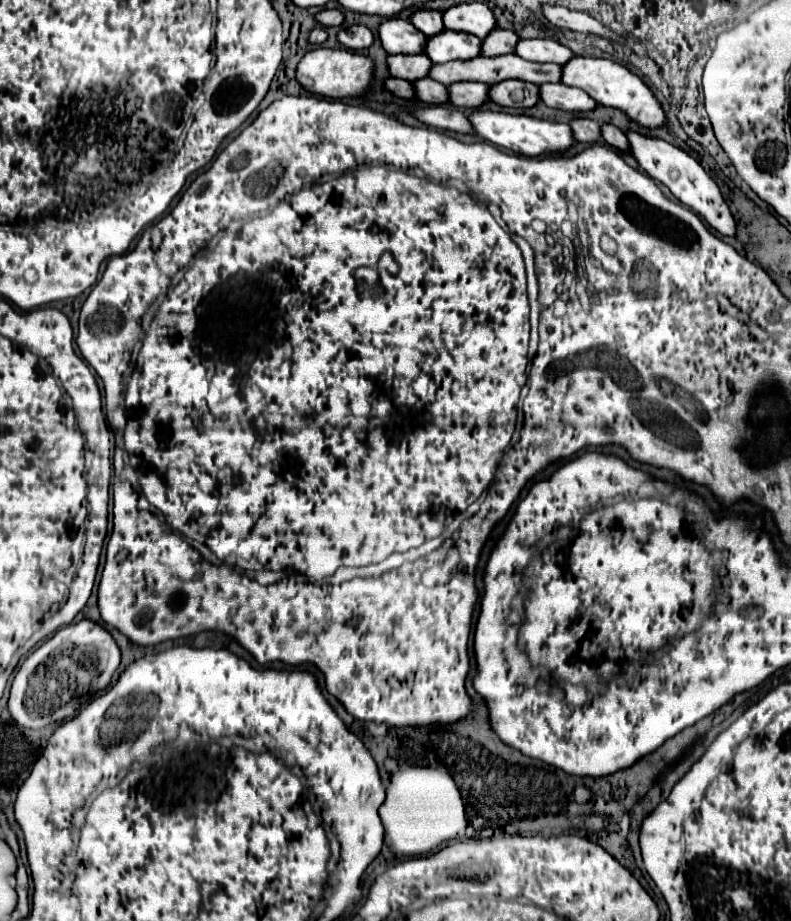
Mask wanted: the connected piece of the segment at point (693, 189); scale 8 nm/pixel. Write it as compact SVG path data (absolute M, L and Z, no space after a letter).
M626 132L630 144L632 144L632 154L638 160L638 164L646 170L646 174L658 182L662 182L664 186L670 188L670 192L690 210L694 210L698 216L702 216L712 228L716 228L716 232L720 232L722 236L736 236L736 222L734 216L728 208L728 204L724 202L720 188L716 186L716 182L706 174L706 170L692 158L688 156L684 150L668 144L666 140L654 138L654 136L644 136L638 132Z

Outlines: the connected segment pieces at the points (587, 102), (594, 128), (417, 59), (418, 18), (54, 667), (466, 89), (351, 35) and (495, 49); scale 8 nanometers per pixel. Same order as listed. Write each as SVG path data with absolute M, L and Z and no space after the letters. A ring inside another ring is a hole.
M544 84L540 86L540 96L546 106L566 112L590 112L598 106L584 90L570 88L566 84Z
M576 118L570 122L570 128L574 130L574 136L578 142L586 142L586 144L596 144L602 142L602 134L600 134L600 124L588 118Z
M388 56L388 66L394 78L414 82L428 76L432 60L428 56Z
M418 10L412 20L410 20L422 34L426 34L428 38L440 34L444 30L444 22L442 22L442 12L436 10Z
M88 618L68 624L22 662L10 690L10 714L24 728L44 728L70 720L94 698L94 692L98 696L110 686L120 660L120 646L104 626ZM60 662L62 670L58 668Z
M462 82L462 84L452 84L450 88L450 100L454 106L460 108L470 108L478 110L490 100L490 86L480 84L480 82Z
M346 26L338 34L340 44L344 44L350 50L364 50L370 48L374 42L374 34L366 26Z
M496 28L486 40L482 42L482 56L502 56L502 54L514 54L516 44L520 38L512 30L502 30Z

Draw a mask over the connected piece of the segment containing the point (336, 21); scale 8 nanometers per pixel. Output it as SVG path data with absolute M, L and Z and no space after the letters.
M322 10L316 14L316 20L322 26L342 26L344 24L344 14L340 10Z

